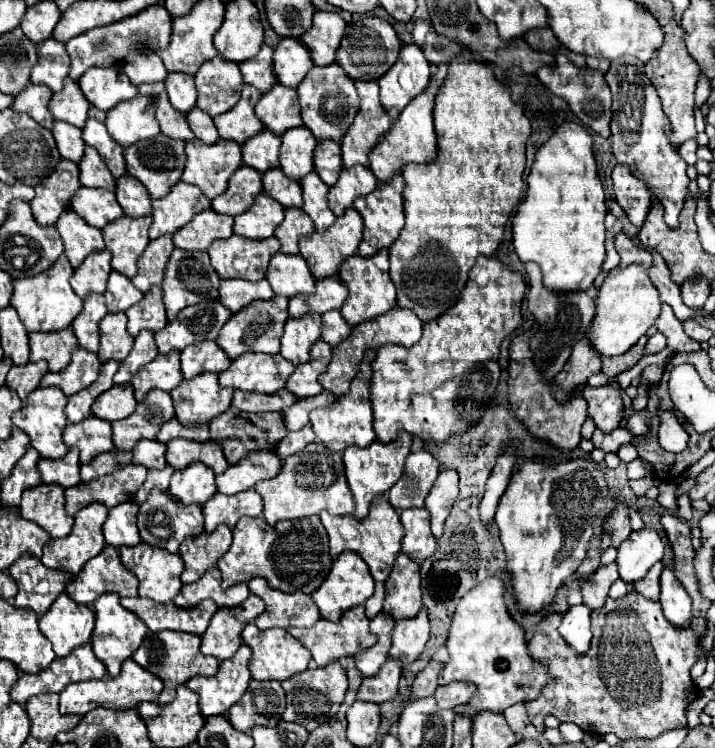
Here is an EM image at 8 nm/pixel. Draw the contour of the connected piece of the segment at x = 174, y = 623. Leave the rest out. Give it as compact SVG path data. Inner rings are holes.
M136 596L136 598L122 600L122 606L134 612L152 632L182 630L182 632L192 632L198 636L208 628L212 616L218 612L212 600L204 606L182 610L182 608L176 608L174 604L160 604L160 602Z

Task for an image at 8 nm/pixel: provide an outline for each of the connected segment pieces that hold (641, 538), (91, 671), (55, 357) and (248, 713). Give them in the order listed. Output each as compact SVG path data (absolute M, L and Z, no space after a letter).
M644 526L638 532L632 532L620 546L618 546L618 570L624 582L636 582L646 576L646 572L660 562L664 556L664 542L660 532Z
M92 646L76 648L64 658L56 658L40 676L20 676L10 690L10 696L18 704L26 704L28 698L40 694L60 694L68 684L82 680L100 680L106 674L106 668L96 660Z
M72 328L60 332L32 332L30 334L30 360L46 360L50 372L60 372L72 360L72 352L78 348Z
M250 680L244 696L228 710L228 720L240 732L250 732L254 726L274 728L282 718L284 706L286 698L280 682Z

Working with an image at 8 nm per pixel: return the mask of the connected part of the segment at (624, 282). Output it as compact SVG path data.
M624 230L616 234L614 244L620 254L620 264L610 270L600 286L600 292L596 296L596 316L588 330L592 346L600 352L602 358L620 356L628 348L632 348L638 338L644 336L646 330L656 322L662 308L660 292L648 276L648 270L652 266L652 254L640 248L634 238L630 238Z

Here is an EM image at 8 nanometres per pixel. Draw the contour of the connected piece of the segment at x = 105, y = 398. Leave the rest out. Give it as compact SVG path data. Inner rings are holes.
M130 384L124 386L112 386L108 392L98 396L96 404L92 404L92 414L96 418L116 422L126 416L130 416L136 410L136 398Z

